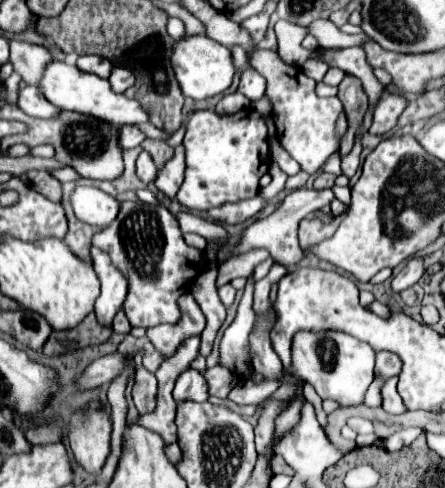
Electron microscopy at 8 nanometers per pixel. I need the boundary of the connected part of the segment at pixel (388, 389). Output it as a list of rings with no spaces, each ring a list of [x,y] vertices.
[[[398,376],[384,380],[384,384],[382,384],[382,408],[386,412],[392,412],[392,414],[402,414],[402,412],[406,412],[406,408],[402,404],[400,394],[396,392],[396,384],[398,384]]]

